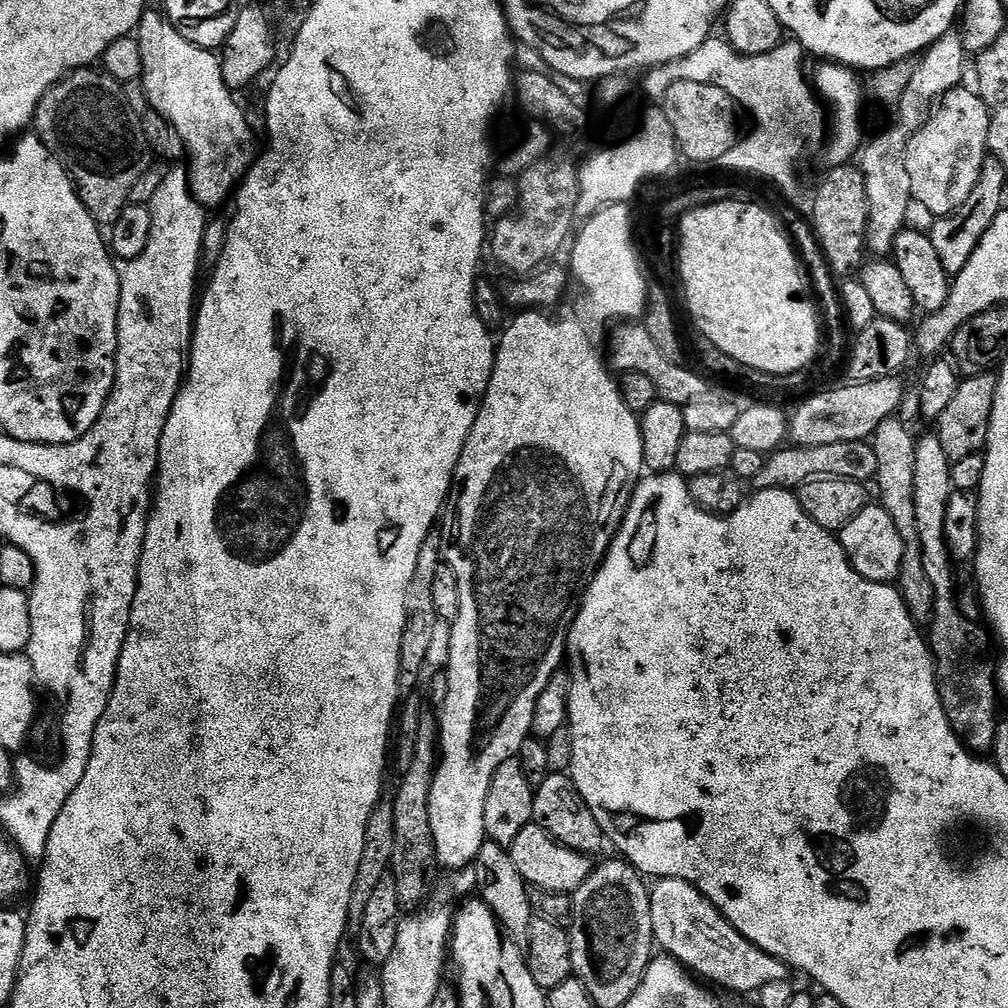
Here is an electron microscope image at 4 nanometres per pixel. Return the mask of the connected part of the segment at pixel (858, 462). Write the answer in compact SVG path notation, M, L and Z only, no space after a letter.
M862 440L834 442L834 446L810 446L809 448L781 446L765 459L754 484L759 490L778 490L779 488L798 490L807 480L816 480L819 476L868 482L875 477L877 466L878 458L874 458L871 443Z

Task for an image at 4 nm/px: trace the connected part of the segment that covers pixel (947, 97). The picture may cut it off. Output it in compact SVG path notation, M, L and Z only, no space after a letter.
M966 87L952 88L940 96L932 117L910 138L905 150L911 199L932 212L933 217L950 214L970 198L986 159L990 114L979 92Z

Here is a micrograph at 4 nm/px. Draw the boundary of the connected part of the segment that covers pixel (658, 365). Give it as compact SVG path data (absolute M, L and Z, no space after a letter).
M620 322L613 328L616 329L613 330L612 337L608 340L609 357L607 356L607 359L617 373L633 372L634 374L646 374L646 378L650 378L650 382L654 382L654 390L657 397L671 404L683 406L692 400L700 400L703 396L709 395L710 388L708 388L707 382L698 373L684 368L685 365L683 363L675 364L670 362L658 350L657 346L654 346L654 342L650 340L650 335L644 329L643 323Z

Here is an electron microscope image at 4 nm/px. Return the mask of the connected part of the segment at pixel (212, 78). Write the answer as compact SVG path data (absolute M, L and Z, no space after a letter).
M154 8L145 9L142 18L137 24L136 37L141 47L143 72L144 75L141 77L140 82L144 86L144 92L147 94L147 100L151 109L155 112L162 114L167 121L177 130L179 137L182 138L185 149L186 165L188 164L188 170L186 170L186 177L188 179L188 189L191 192L194 199L199 205L206 209L218 207L227 197L231 197L235 187L239 185L240 180L247 176L249 169L254 165L257 156L258 148L256 152L256 138L254 132L239 104L236 102L237 97L229 90L225 85L225 79L222 78L221 64L219 57L211 50L194 46L186 38L182 38L182 34L178 33L171 22L169 22L167 16L162 13L159 9Z

